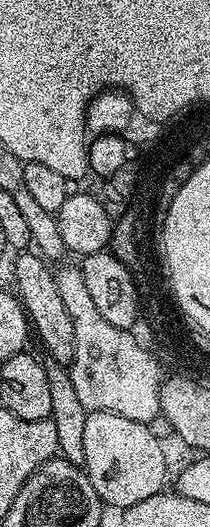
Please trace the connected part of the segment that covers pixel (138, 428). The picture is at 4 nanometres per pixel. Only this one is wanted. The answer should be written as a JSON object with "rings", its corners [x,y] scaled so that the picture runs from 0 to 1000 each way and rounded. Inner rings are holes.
{"rings":[[[424,780],[390,820],[390,854],[410,858],[395,892],[414,894],[429,920],[448,920],[448,935],[467,935],[481,956],[595,964],[767,937],[786,930],[781,907],[800,901],[781,848],[786,843],[719,820],[710,805],[562,791],[562,784]]]}

